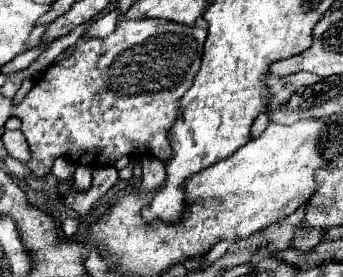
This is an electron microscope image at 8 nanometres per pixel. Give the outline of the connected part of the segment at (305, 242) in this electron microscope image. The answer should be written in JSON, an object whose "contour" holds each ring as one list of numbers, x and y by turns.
{"contour":[[304,228,304,230,300,230,296,234,294,248,298,248,298,250,310,250,310,248,314,248,322,240,324,234,326,234,324,228]]}

